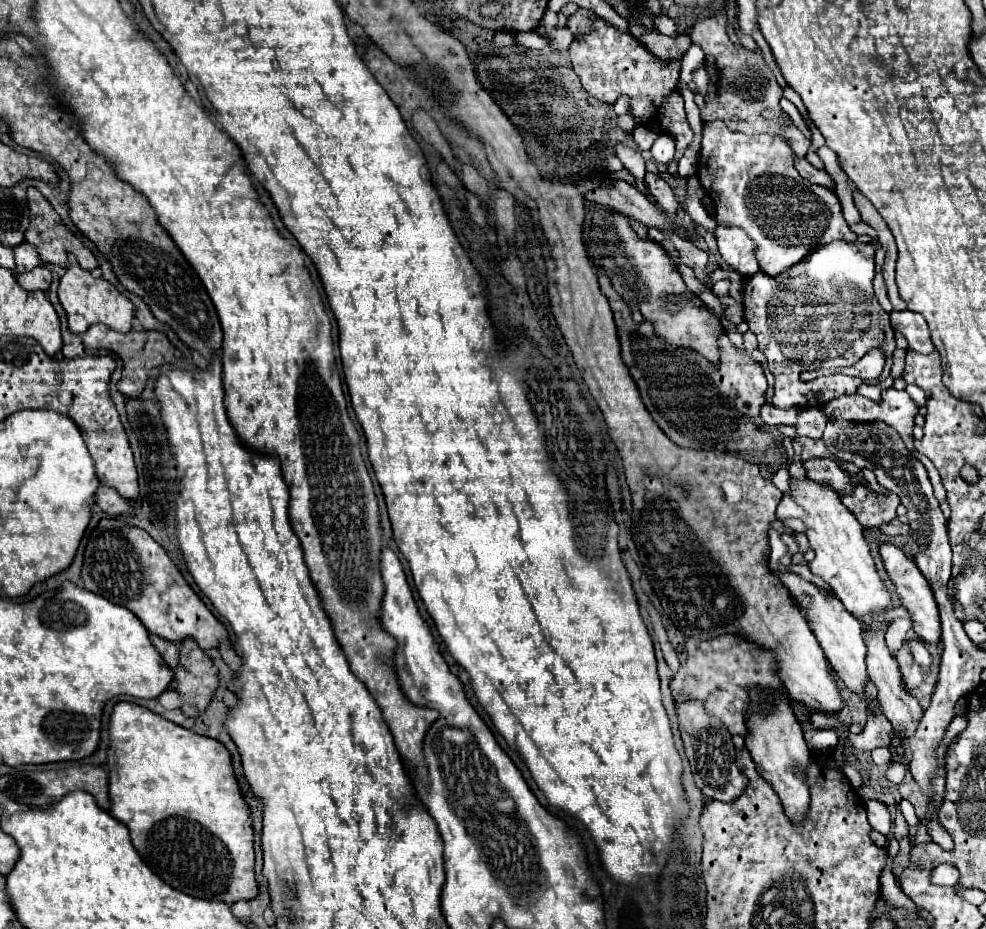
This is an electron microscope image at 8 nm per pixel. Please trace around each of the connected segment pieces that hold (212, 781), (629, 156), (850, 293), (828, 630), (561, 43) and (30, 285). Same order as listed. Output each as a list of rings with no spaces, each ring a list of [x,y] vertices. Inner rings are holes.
[[[132,702],[112,708],[108,744],[108,796],[110,814],[128,830],[132,844],[146,866],[172,888],[206,900],[250,900],[258,894],[254,878],[254,838],[250,812],[240,796],[228,750],[206,736],[194,734]]]
[[[617,143],[614,146],[614,149],[617,157],[634,176],[636,188],[647,196],[647,187],[644,183],[644,177],[647,170],[644,158],[640,153],[633,151],[622,143]]]
[[[832,242],[826,244],[814,254],[808,254],[798,266],[786,270],[786,274],[778,278],[766,278],[766,274],[758,272],[748,280],[748,294],[744,298],[744,320],[750,330],[758,336],[758,348],[764,352],[768,360],[768,370],[774,376],[774,398],[772,404],[776,408],[790,406],[814,406],[810,398],[800,396],[800,372],[806,368],[818,366],[852,366],[858,358],[862,358],[872,348],[882,348],[886,354],[886,366],[882,378],[888,376],[892,366],[894,330],[888,320],[888,312],[880,306],[872,290],[874,278],[874,246],[862,242]]]
[[[792,572],[780,574],[780,578],[782,578],[784,586],[806,606],[806,610],[808,610],[806,618],[812,622],[812,632],[818,638],[818,642],[820,642],[826,658],[830,658],[830,664],[832,664],[834,672],[840,676],[840,680],[854,694],[858,694],[866,702],[868,710],[872,710],[876,716],[882,714],[884,712],[882,710],[882,702],[878,698],[868,698],[868,694],[866,694],[866,684],[870,682],[870,676],[868,676],[868,670],[866,670],[866,642],[864,642],[862,624],[842,606],[842,602],[834,594],[818,588],[812,582],[802,580],[800,576],[796,576]],[[804,594],[810,596],[810,604],[804,600]]]
[[[540,26],[536,32],[538,32],[538,34],[546,34],[556,50],[566,50],[566,48],[570,46],[570,42],[574,40],[568,28],[550,28],[550,30],[548,30],[548,28]]]
[[[42,264],[42,266],[36,266],[34,270],[30,270],[30,272],[24,272],[24,274],[20,274],[20,276],[16,276],[16,280],[18,280],[18,284],[22,286],[22,288],[26,288],[28,292],[30,290],[48,290],[48,286],[50,286],[50,282],[52,282],[52,274],[50,274],[50,270]]]

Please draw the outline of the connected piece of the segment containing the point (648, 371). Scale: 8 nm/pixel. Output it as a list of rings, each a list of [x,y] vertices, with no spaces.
[[[598,270],[598,280],[614,312],[622,360],[626,362],[650,416],[674,444],[696,450],[720,450],[736,454],[780,452],[780,442],[756,424],[760,418],[760,408],[766,402],[768,388],[764,370],[758,362],[738,350],[726,332],[718,336],[718,364],[710,364],[692,348],[668,344],[654,332],[654,324],[650,320],[636,324],[630,318],[626,302],[612,288],[610,278],[602,270]]]

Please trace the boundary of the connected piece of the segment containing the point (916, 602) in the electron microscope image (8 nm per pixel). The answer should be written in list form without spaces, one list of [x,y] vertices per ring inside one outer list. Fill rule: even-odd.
[[[880,544],[880,556],[884,560],[890,580],[894,582],[894,586],[898,590],[902,606],[906,606],[908,612],[912,614],[912,622],[914,622],[912,628],[914,628],[916,636],[922,638],[926,644],[938,644],[940,642],[940,618],[938,618],[938,606],[936,606],[934,594],[930,590],[930,584],[926,582],[926,578],[922,576],[922,572],[914,564],[914,560],[910,560],[902,552],[902,548],[898,548],[894,544]]]

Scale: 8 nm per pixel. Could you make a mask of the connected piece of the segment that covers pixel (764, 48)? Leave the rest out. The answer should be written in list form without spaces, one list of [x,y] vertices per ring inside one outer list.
[[[758,28],[756,30],[754,30],[754,34],[752,34],[752,38],[754,39],[756,44],[761,49],[764,60],[765,60],[766,64],[770,67],[770,69],[773,71],[778,84],[782,88],[785,88],[787,86],[787,83],[781,74],[781,71],[773,57],[772,51],[771,51],[768,43],[766,42],[765,38],[763,37],[762,33],[760,32],[760,30]]]

